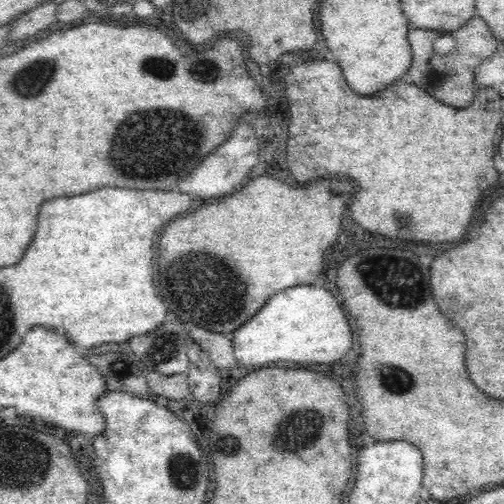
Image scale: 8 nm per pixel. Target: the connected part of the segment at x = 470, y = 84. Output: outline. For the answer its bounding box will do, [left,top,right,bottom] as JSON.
[408,17,499,109]

